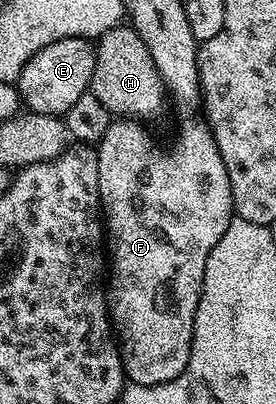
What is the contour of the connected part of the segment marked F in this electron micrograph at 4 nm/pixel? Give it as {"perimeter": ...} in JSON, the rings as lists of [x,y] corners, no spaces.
{"perimeter":[[[115,118],[97,144],[99,202],[109,233],[107,307],[123,358],[126,379],[141,386],[157,386],[187,369],[197,306],[203,297],[205,262],[233,219],[231,187],[225,162],[206,119],[187,120],[172,148],[159,148],[134,119]]]}

